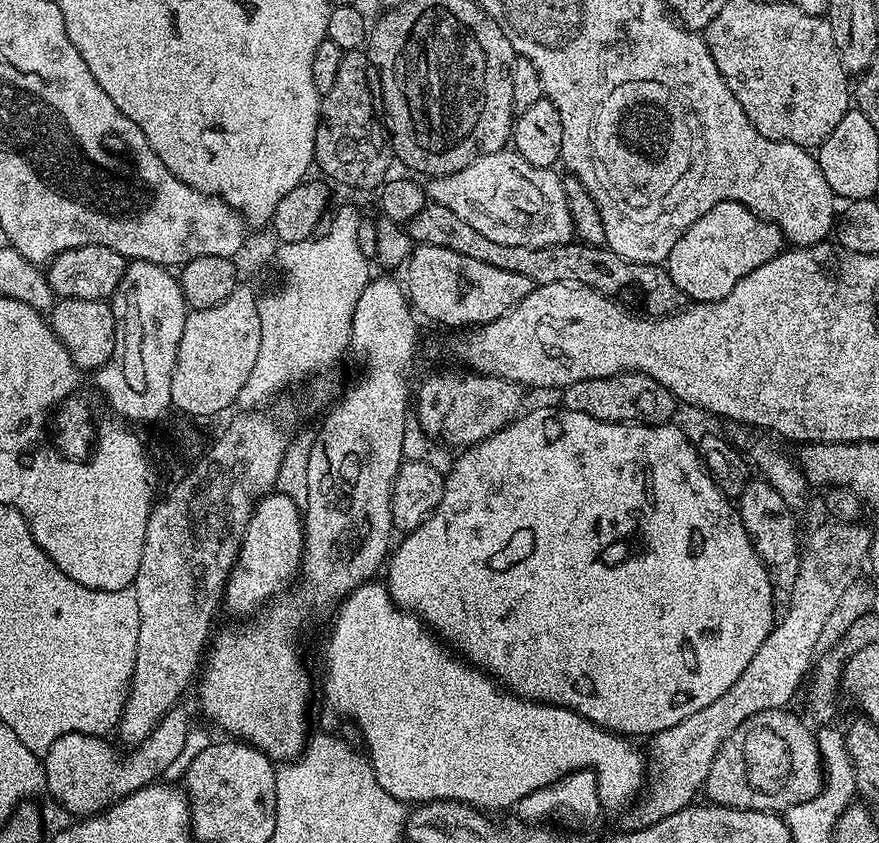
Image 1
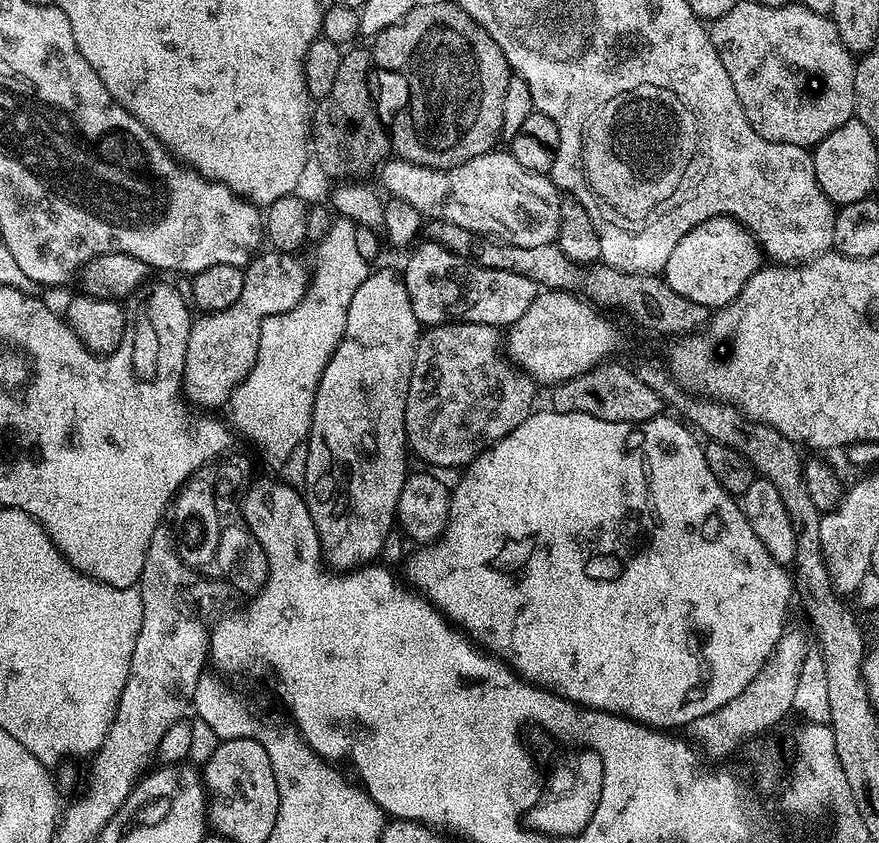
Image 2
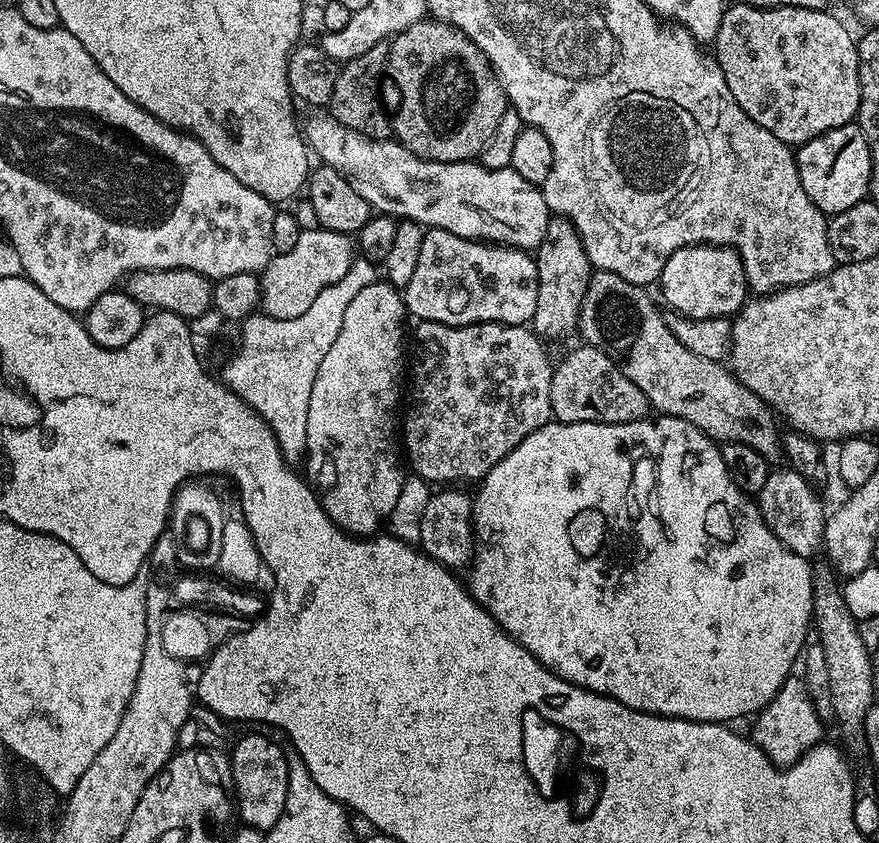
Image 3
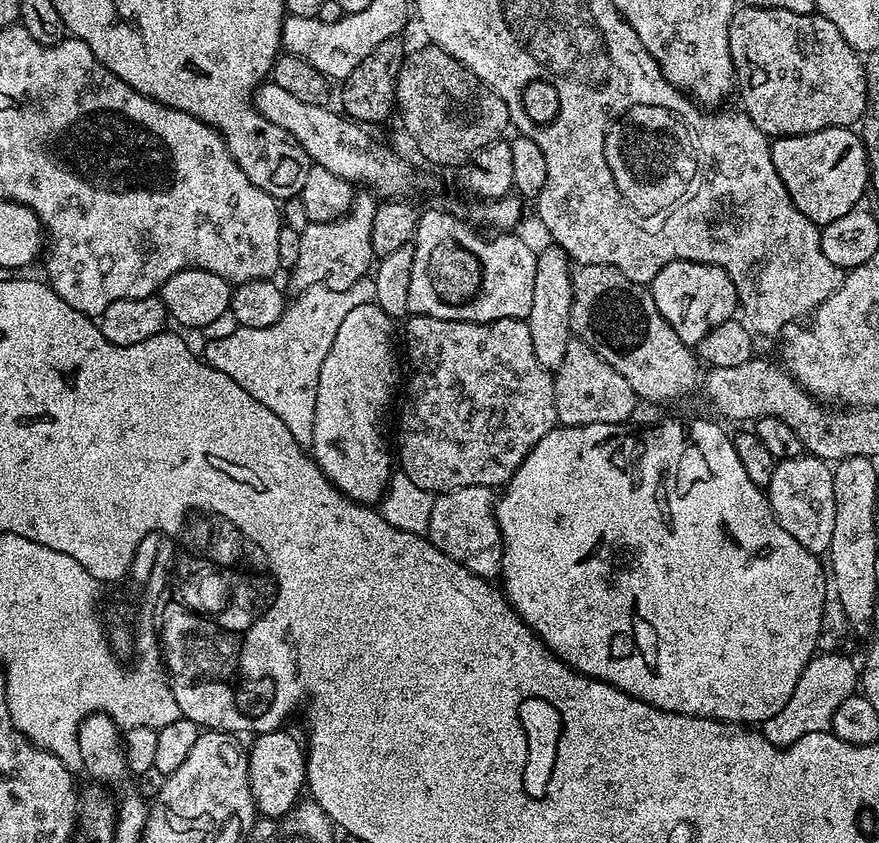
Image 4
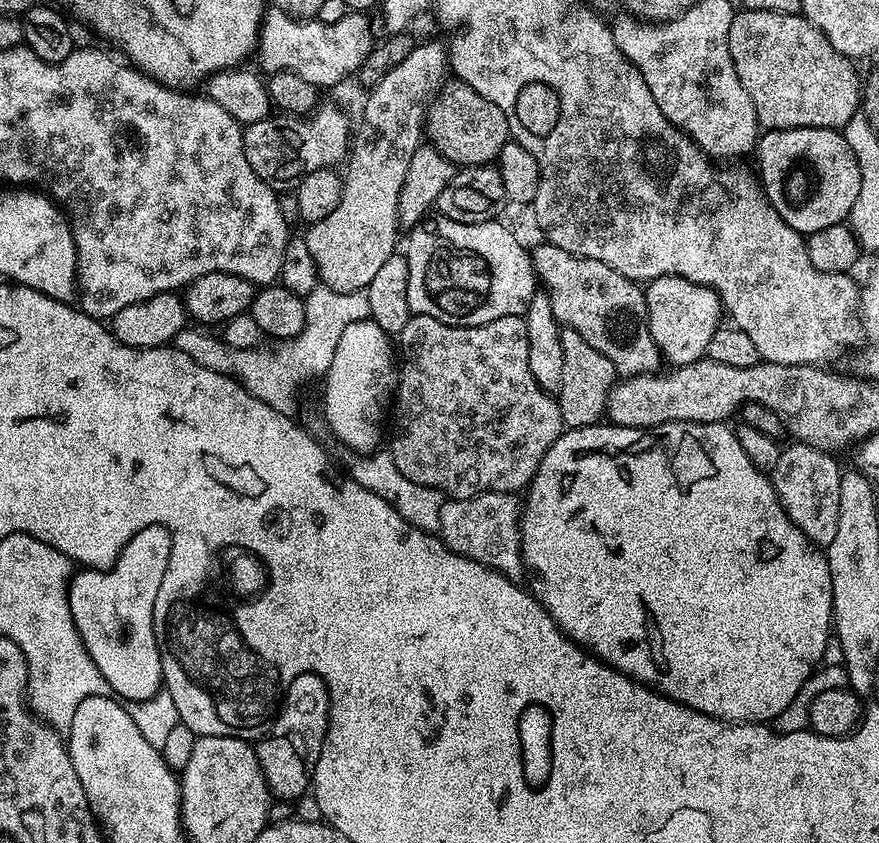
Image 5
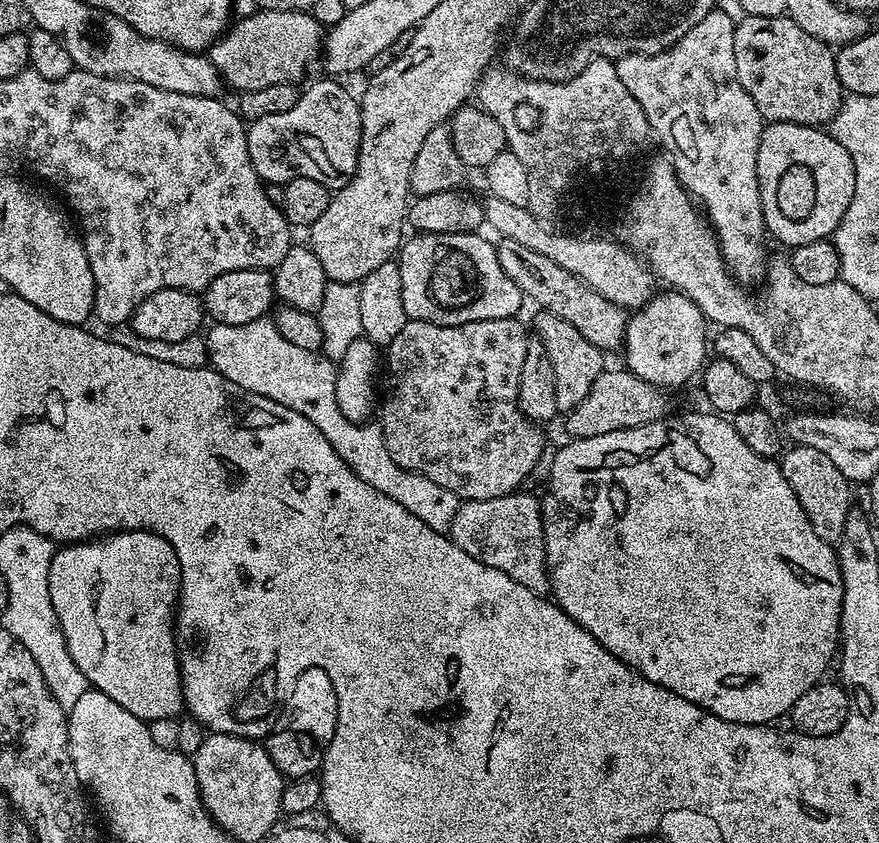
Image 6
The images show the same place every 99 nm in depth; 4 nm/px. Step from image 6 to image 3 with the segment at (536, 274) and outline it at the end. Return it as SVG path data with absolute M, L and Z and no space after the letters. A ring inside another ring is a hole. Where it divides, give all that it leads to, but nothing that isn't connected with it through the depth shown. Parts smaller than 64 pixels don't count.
M593 271L586 286L586 298L582 298L578 321L579 335L584 335L583 343L605 352L618 366L618 370L622 370L622 374L626 374L626 378L630 378L630 382L634 382L634 386L638 386L638 390L646 394L649 405L659 415L682 418L698 426L698 430L702 430L711 440L742 442L742 446L758 450L758 454L762 454L768 461L779 461L782 456L782 428L776 425L778 420L772 409L758 399L743 382L737 380L721 361L698 358L698 354L686 350L686 346L682 346L682 342L674 338L665 313L660 313L661 305L656 305L648 292L651 291L647 287L626 282L626 278L618 278L618 274Z

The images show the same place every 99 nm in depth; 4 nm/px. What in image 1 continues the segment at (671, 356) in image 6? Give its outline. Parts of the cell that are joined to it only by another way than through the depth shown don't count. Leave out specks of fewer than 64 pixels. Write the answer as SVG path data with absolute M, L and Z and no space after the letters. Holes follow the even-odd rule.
M727 200L706 210L706 214L674 242L666 267L674 286L678 286L689 301L721 300L738 286L742 277L770 262L785 248L786 241L778 225L760 219L745 204Z

